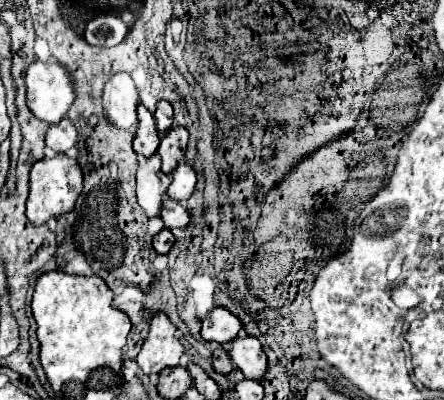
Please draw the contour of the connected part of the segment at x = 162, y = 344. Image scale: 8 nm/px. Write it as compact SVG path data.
M157 311L151 317L149 335L137 355L137 363L143 373L159 373L165 367L173 367L179 363L183 355L183 345L175 337L177 327L171 323L167 313Z

